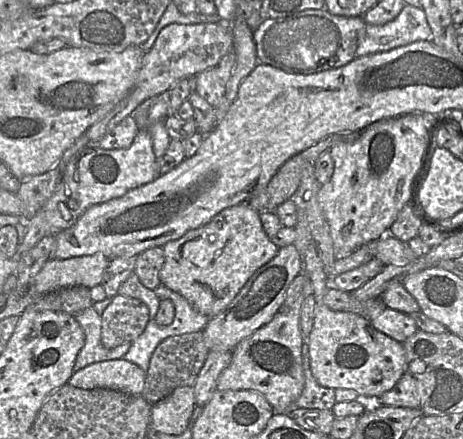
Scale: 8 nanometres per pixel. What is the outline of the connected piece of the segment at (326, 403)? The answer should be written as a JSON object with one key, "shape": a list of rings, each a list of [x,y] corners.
{"shape":[[[308,344],[302,346],[302,367],[305,377],[304,388],[295,403],[296,408],[331,410],[335,400],[335,390],[317,383],[310,370]]]}

